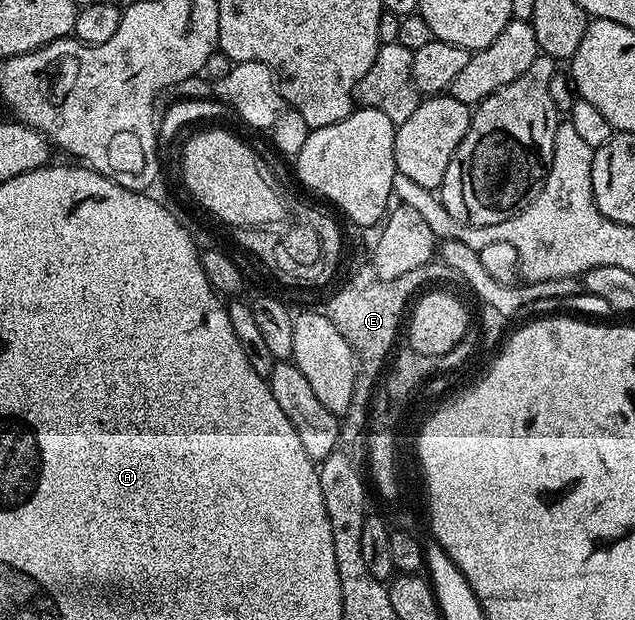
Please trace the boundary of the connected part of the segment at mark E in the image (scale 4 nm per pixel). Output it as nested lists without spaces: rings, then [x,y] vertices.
[[[431,264],[416,268],[416,272],[404,272],[404,276],[399,278],[387,279],[378,277],[370,268],[358,270],[327,300],[324,313],[330,317],[332,324],[336,324],[336,332],[340,332],[340,336],[344,336],[344,340],[348,340],[354,353],[357,370],[354,376],[352,404],[348,404],[348,412],[340,422],[343,443],[354,442],[358,437],[360,439],[363,437],[368,426],[366,405],[369,404],[370,393],[374,390],[373,374],[381,368],[382,361],[384,361],[384,366],[395,349],[394,341],[398,338],[398,325],[401,322],[403,325],[408,303],[423,289],[421,286],[429,278],[437,276],[437,269],[439,270],[437,265]]]

